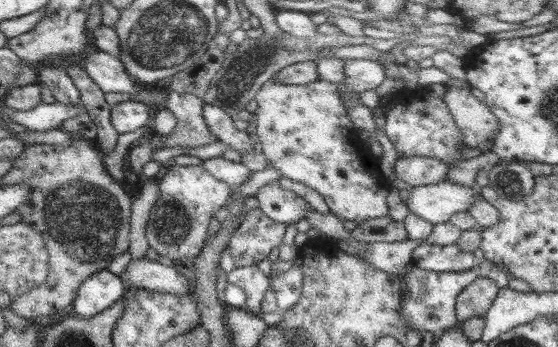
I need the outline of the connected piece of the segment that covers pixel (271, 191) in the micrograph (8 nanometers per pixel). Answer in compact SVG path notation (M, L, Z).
M277 182L261 187L254 196L258 201L257 209L270 221L288 225L304 219L309 205L292 191L284 190Z

